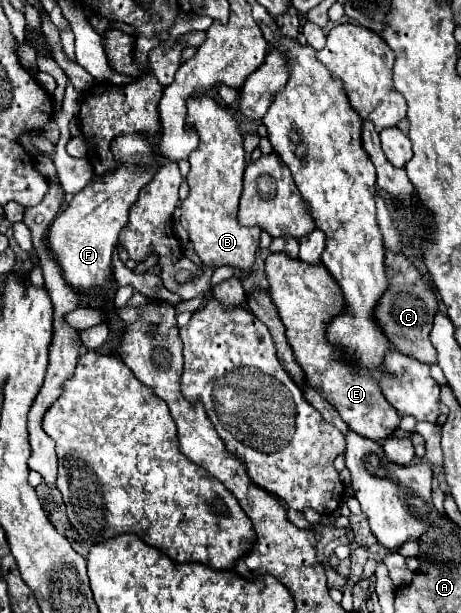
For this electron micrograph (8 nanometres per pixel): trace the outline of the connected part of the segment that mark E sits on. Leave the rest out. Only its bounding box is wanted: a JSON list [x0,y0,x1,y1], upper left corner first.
[265,252,401,440]

